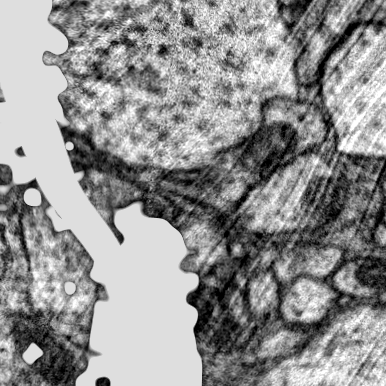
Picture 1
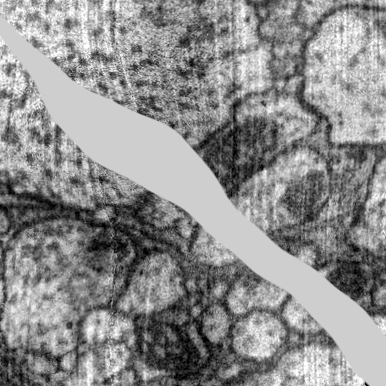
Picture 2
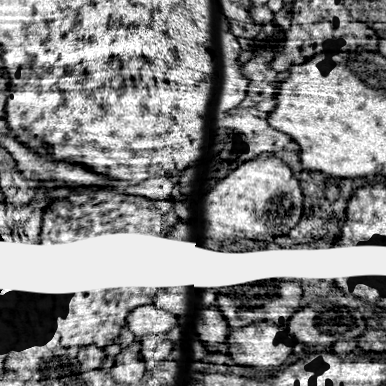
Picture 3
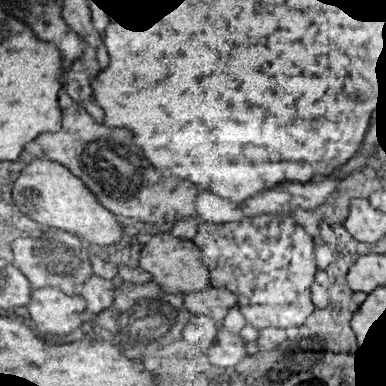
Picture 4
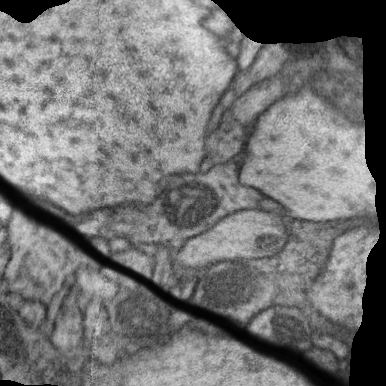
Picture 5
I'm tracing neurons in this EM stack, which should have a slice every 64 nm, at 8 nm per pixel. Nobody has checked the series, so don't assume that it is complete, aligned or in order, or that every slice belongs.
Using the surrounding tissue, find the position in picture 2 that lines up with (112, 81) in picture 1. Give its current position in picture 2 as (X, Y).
(49, 143)

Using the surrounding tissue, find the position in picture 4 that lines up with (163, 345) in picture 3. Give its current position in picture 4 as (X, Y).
(189, 332)

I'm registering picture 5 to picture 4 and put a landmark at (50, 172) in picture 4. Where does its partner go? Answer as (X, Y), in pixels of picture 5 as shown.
(245, 218)

